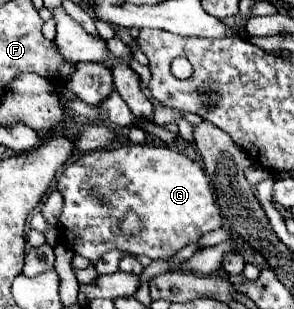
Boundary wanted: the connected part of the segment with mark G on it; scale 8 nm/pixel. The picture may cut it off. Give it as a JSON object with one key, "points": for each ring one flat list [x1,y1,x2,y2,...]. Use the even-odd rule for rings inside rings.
{"points":[[126,145,110,151,84,153,64,169,56,189,64,197,58,219,60,239,72,253,86,257,90,263,96,263,112,249,136,257,146,255,150,259,164,259,178,253,182,247,196,243,204,233,222,227,220,207,216,205,204,169,168,147],[92,167,96,167,100,175,88,177],[129,210,144,215,144,233,136,239,116,237,116,232,122,232,118,219]]}

